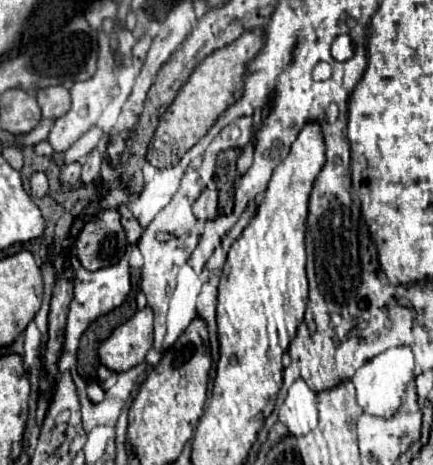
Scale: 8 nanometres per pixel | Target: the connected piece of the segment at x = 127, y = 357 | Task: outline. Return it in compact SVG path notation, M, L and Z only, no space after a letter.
M146 307L120 325L98 349L102 365L114 373L140 365L152 349L152 321L152 309Z

